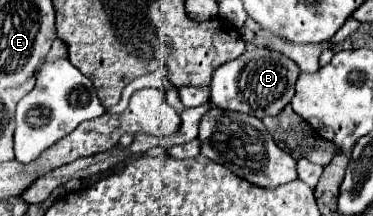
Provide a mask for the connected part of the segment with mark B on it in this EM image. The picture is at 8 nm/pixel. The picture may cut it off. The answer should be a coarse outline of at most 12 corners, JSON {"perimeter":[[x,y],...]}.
{"perimeter":[[270,49],[244,51],[210,83],[216,107],[278,115],[298,65]]}

